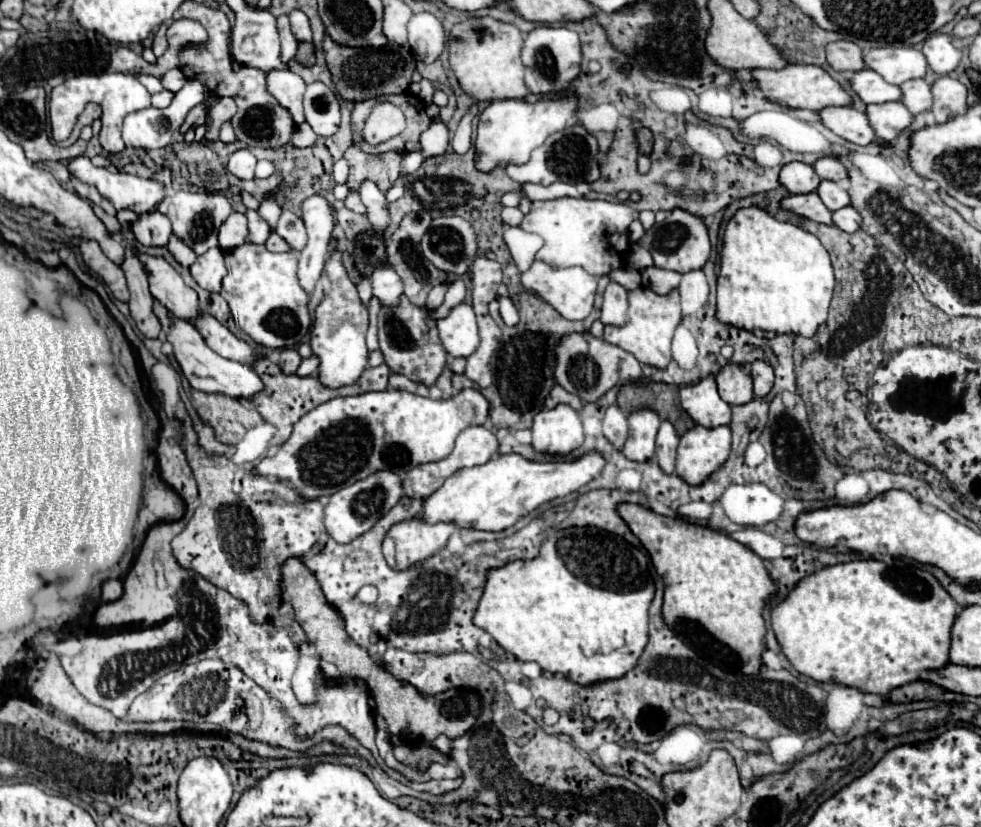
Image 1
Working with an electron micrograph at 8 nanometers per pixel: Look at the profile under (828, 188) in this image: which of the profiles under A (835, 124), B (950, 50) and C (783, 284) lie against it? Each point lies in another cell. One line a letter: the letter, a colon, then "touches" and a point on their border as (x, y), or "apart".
A: apart
B: apart
C: apart

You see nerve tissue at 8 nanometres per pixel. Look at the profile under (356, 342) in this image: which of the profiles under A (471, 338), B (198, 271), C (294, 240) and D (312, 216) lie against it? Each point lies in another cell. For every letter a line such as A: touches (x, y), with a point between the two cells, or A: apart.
A: apart
B: apart
C: apart
D: touches (326, 255)

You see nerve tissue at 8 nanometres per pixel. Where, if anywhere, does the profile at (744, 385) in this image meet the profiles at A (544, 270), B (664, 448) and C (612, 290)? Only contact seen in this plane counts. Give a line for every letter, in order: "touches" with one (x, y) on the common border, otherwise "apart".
A: apart
B: apart
C: apart

